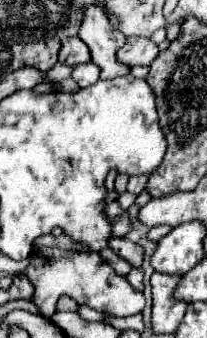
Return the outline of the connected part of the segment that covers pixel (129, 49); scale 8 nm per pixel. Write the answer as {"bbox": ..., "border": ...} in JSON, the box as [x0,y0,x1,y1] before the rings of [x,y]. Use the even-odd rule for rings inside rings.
{"bbox":[118,36,158,66],"border":[[[144,36],[130,38],[130,44],[126,40],[126,44],[118,50],[118,60],[122,60],[122,64],[128,66],[136,66],[136,64],[148,66],[156,56],[158,56],[158,46]]]}

